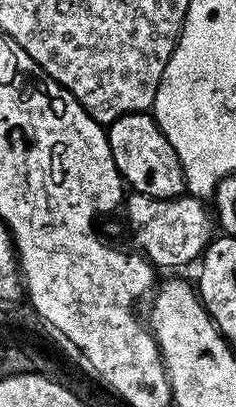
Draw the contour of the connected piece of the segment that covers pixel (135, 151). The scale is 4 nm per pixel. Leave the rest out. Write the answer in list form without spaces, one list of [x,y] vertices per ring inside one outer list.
[[[136,111],[119,117],[115,122],[108,124],[107,134],[111,157],[115,157],[115,165],[119,169],[124,186],[130,192],[159,197],[163,201],[177,199],[186,194],[183,165],[175,149],[171,149],[171,141],[167,141],[152,114]]]

